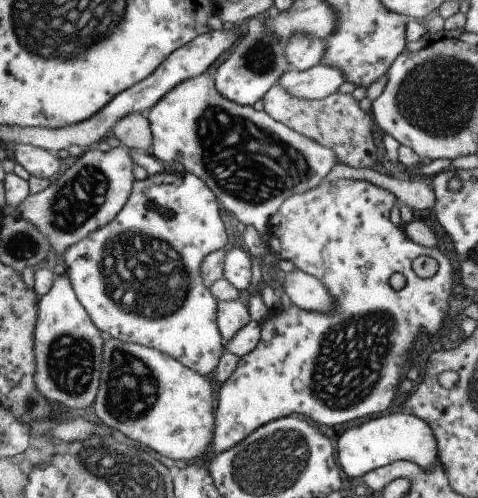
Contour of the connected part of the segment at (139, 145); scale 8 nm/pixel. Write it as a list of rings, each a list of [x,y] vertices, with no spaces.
[[[146,113],[126,114],[122,120],[118,119],[118,122],[113,124],[113,131],[122,145],[149,153],[153,138]]]

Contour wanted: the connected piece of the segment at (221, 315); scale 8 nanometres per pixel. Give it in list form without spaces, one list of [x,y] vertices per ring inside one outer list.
[[[240,299],[218,303],[217,326],[224,342],[230,342],[250,321],[250,312]]]

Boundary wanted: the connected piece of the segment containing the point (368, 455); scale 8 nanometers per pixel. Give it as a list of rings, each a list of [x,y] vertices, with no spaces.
[[[392,412],[378,418],[369,419],[341,434],[338,443],[338,464],[345,477],[358,478],[371,470],[396,461],[411,461],[420,468],[432,470],[439,460],[437,442],[433,430],[420,418],[411,414]]]

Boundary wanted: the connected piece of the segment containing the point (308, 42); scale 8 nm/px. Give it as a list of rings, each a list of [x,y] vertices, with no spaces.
[[[292,34],[285,45],[286,56],[290,67],[296,71],[305,71],[315,67],[322,60],[326,51],[326,42],[321,38],[310,38],[308,34]]]

